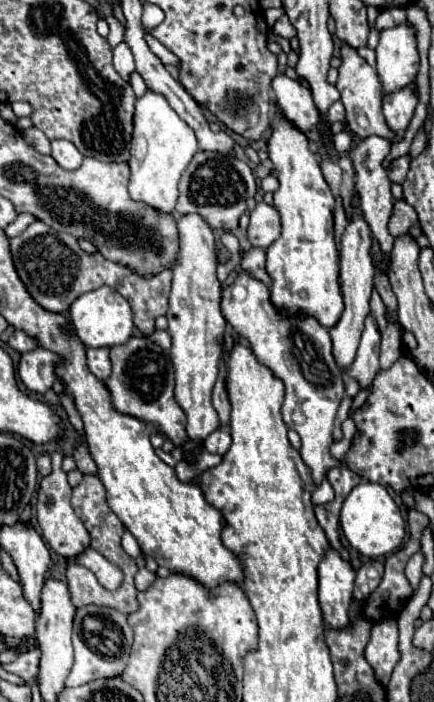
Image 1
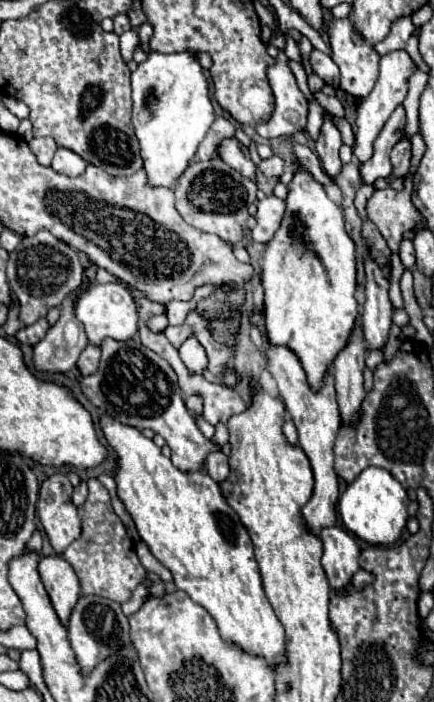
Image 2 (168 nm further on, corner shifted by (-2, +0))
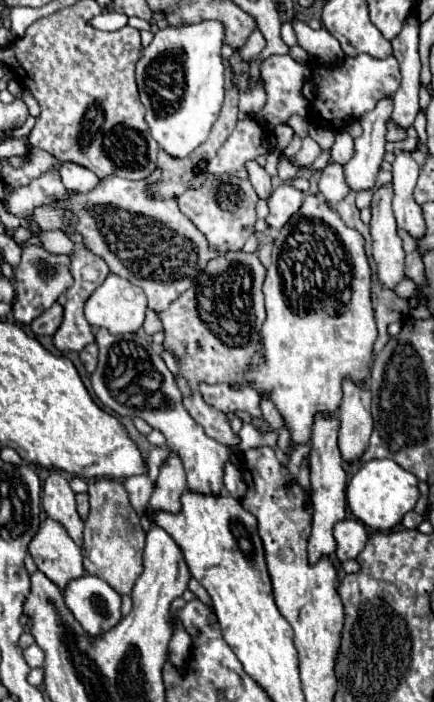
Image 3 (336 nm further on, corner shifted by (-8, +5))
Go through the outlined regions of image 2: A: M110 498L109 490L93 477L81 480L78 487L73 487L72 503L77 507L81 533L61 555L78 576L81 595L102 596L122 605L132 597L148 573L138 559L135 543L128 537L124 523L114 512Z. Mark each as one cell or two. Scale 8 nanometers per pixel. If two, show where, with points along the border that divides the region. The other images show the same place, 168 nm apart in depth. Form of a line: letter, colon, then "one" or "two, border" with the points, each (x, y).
A: two, border (86, 480), (87, 494), (83, 504), (77, 507)

